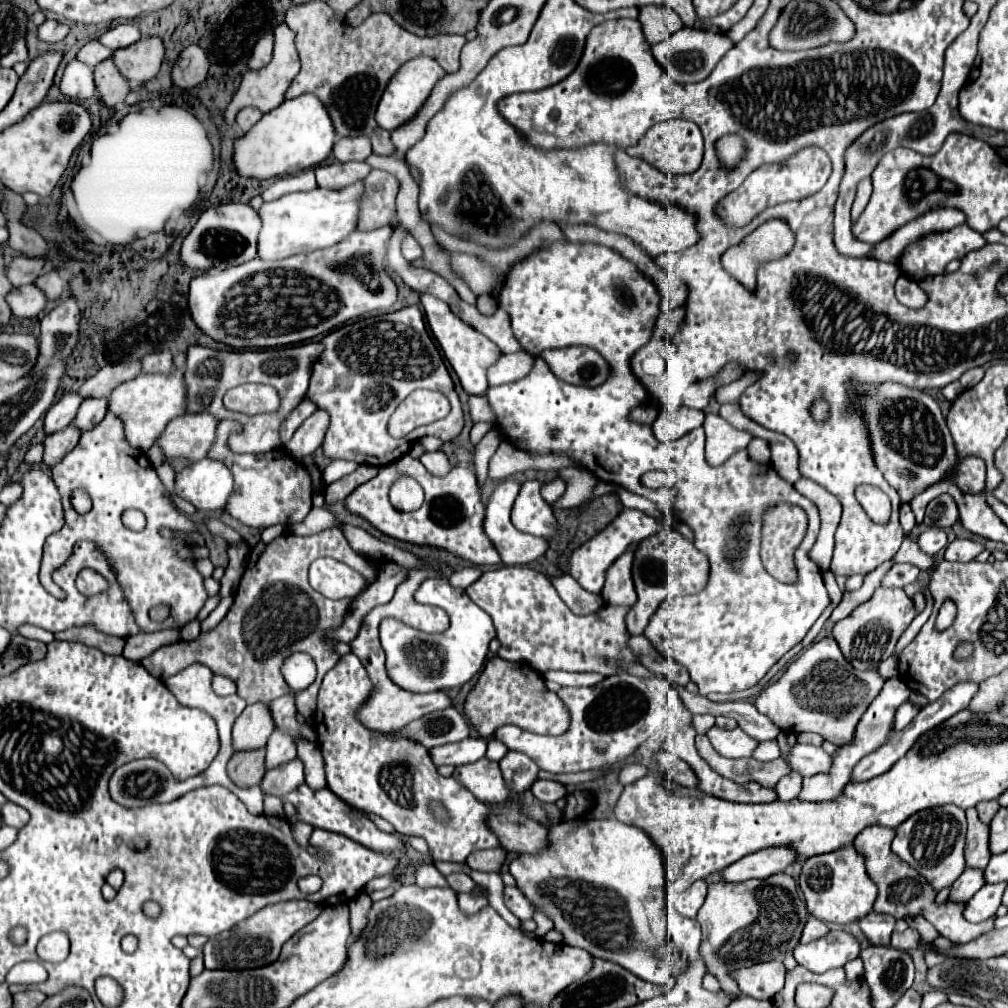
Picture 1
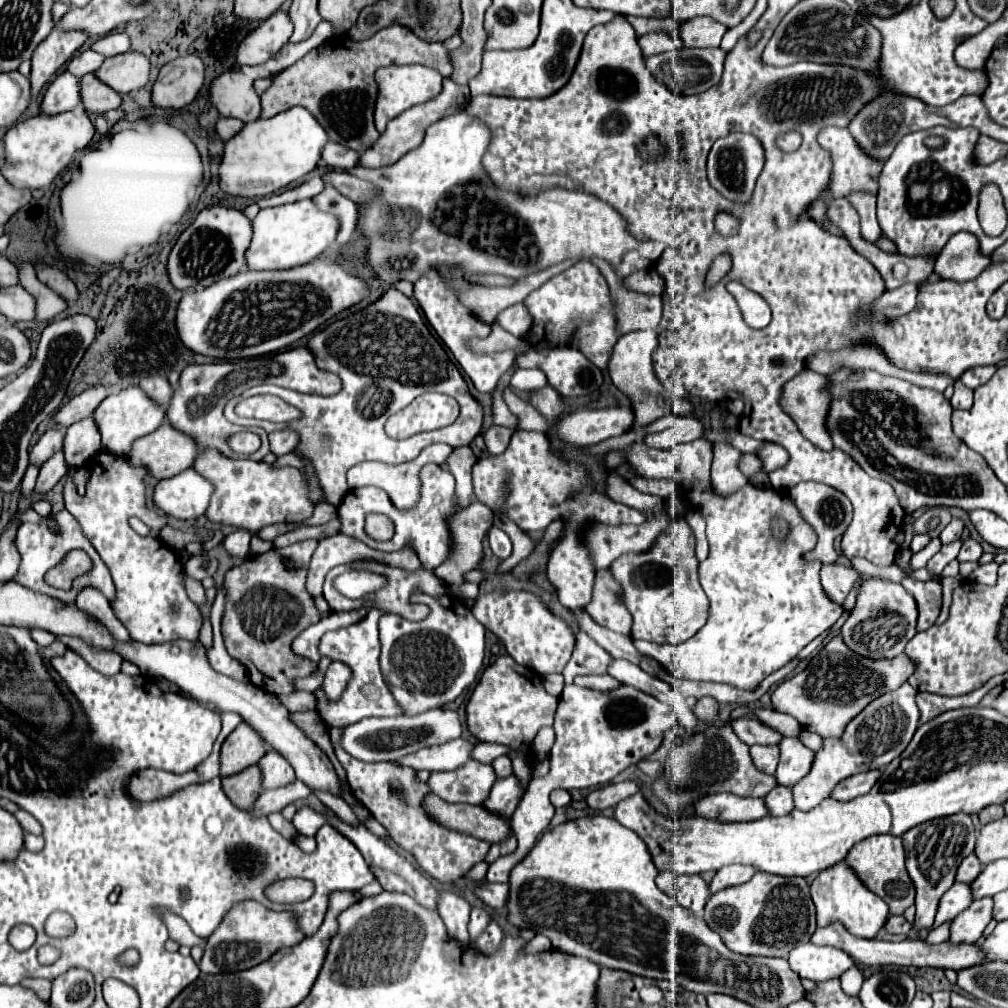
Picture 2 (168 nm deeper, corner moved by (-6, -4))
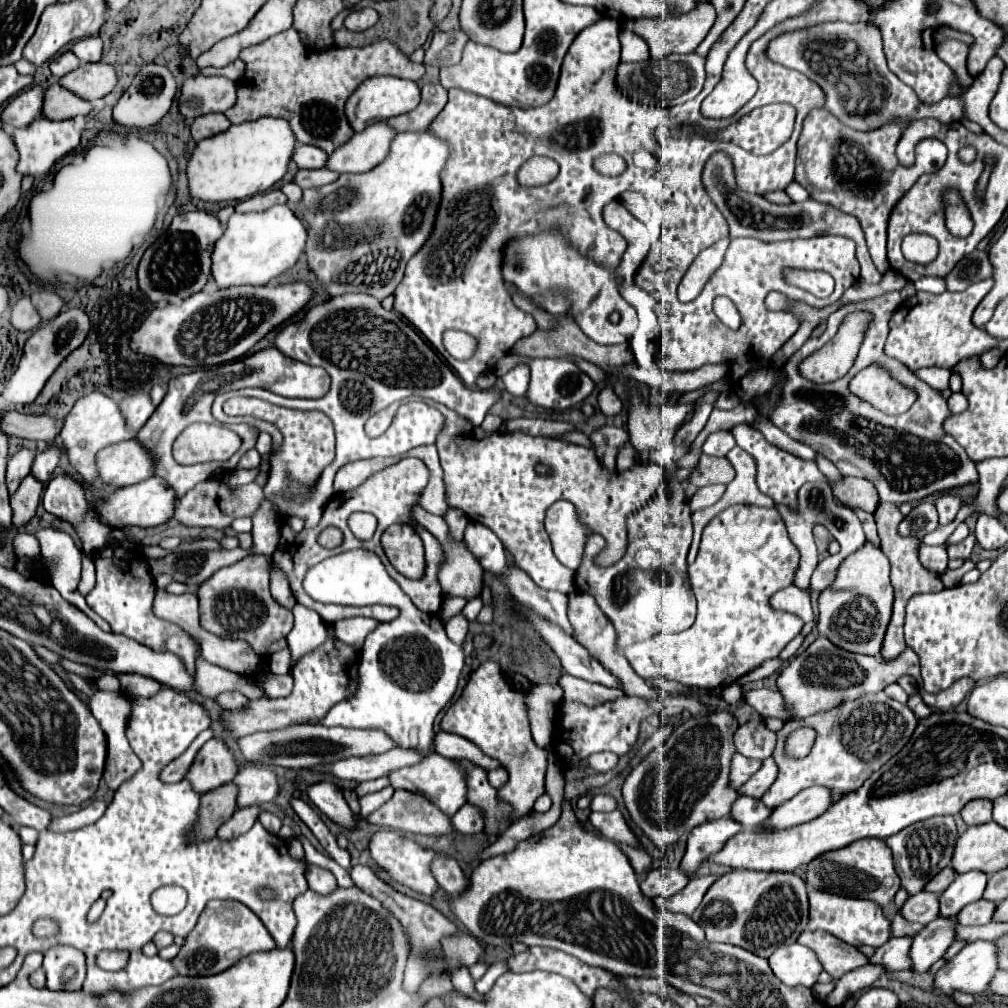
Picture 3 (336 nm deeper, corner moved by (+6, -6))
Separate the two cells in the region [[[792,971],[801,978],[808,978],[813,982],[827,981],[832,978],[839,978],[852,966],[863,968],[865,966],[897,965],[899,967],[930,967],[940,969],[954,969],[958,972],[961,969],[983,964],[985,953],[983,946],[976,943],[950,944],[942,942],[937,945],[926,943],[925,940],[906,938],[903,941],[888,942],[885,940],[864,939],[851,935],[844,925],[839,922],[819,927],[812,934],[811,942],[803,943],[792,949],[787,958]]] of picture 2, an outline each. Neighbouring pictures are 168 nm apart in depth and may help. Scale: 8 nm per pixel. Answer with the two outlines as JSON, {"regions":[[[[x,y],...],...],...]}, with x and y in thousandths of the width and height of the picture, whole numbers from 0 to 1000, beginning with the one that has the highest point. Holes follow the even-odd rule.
{"regions":[[[[832,915],[824,916],[824,918],[813,920],[806,927],[805,935],[811,938],[823,938],[835,941],[841,945],[847,952],[848,958],[856,960],[858,958],[878,958],[890,957],[892,959],[923,959],[933,961],[946,961],[950,964],[953,961],[966,958],[968,956],[975,956],[977,954],[977,945],[975,938],[968,938],[968,936],[951,936],[942,937],[942,935],[935,935],[930,938],[919,936],[918,933],[910,931],[908,933],[899,931],[896,934],[881,935],[878,933],[857,932],[844,928],[837,918]]],[[[797,936],[786,941],[781,950],[786,963],[795,970],[807,974],[832,970],[843,959],[848,958],[845,949],[829,939]]]]}

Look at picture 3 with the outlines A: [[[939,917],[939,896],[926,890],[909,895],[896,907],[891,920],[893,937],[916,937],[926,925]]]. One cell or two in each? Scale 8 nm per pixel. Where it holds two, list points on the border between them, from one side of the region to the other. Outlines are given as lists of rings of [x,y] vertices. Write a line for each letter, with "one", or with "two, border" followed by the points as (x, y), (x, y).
A: two, border (895, 913), (910, 921), (920, 922), (924, 926)

